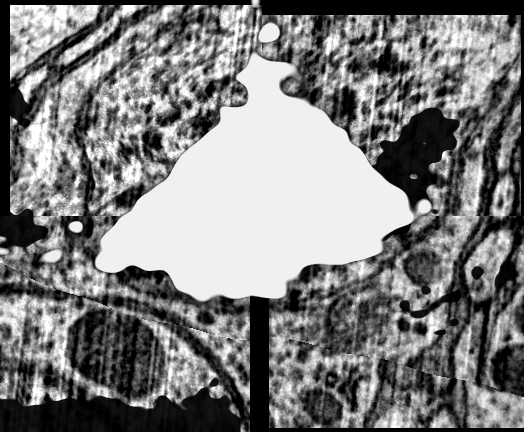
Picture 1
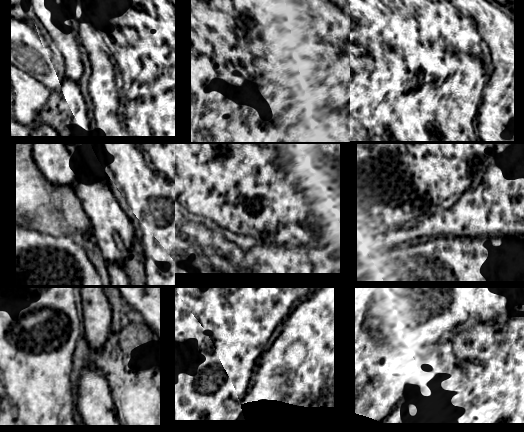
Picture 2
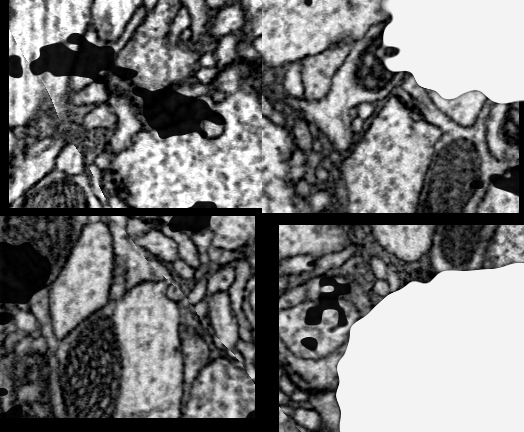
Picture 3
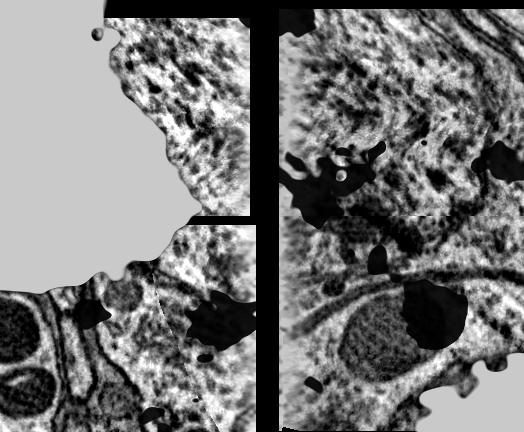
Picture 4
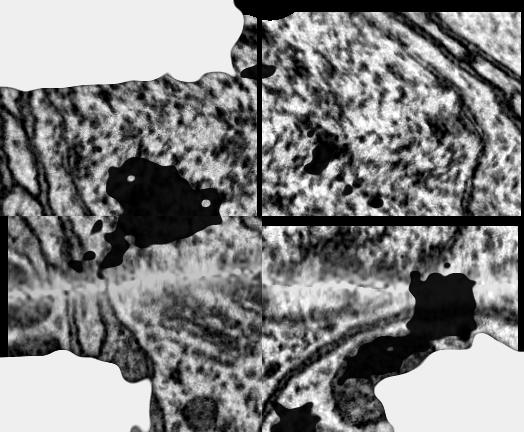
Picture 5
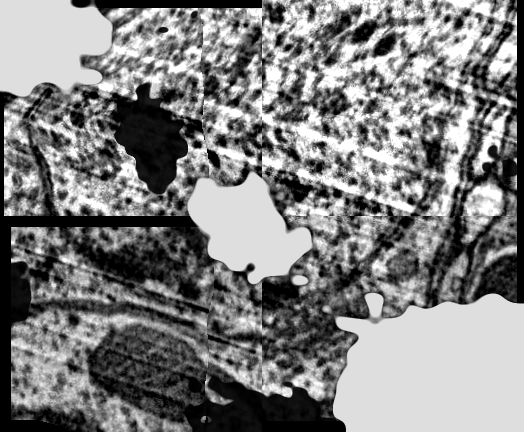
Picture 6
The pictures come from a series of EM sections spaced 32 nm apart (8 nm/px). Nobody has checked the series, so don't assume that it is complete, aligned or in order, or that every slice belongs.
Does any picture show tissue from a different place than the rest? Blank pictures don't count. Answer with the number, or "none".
3

